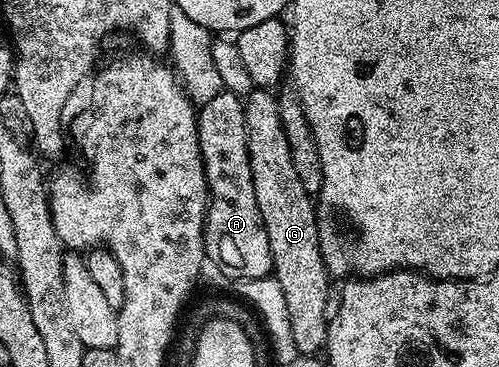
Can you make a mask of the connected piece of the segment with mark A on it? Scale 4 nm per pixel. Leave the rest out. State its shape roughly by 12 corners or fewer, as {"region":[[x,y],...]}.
{"region":[[244,100],[198,108],[203,245],[231,279],[273,271]]}

